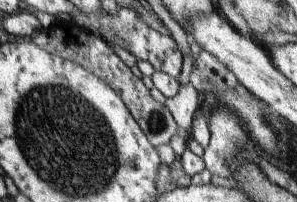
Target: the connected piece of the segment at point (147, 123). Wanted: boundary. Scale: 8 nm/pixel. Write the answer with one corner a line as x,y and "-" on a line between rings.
65,17
64,20
51,24
51,27
47,29
42,28
33,35
31,41
40,49
59,55
76,65
81,65
89,73
103,79
123,99
123,103
127,105
127,109
133,115
141,132
155,148
160,145
168,145
173,136
177,135
177,123
166,106
162,104
161,100
152,97
150,89
145,86
145,81
133,74
94,29
80,28
71,17

